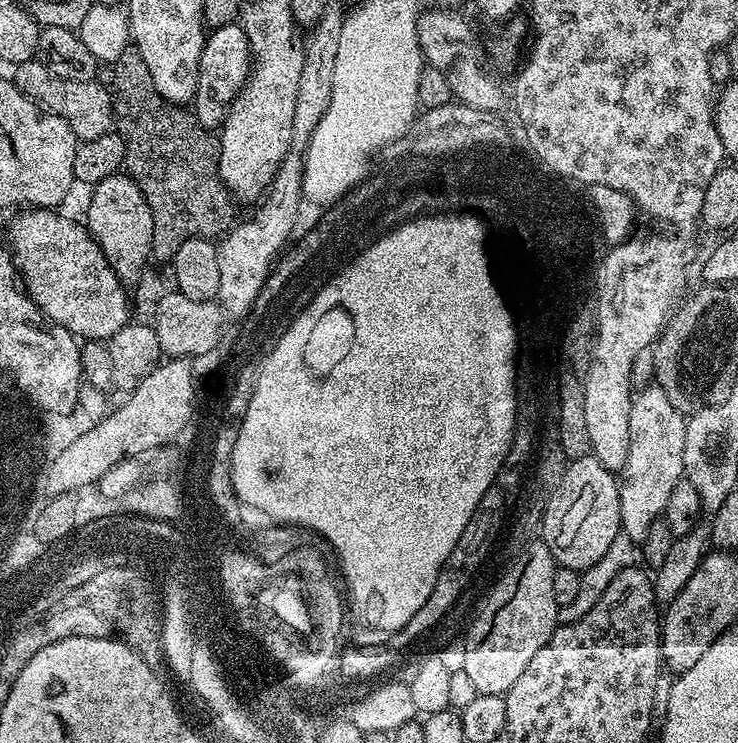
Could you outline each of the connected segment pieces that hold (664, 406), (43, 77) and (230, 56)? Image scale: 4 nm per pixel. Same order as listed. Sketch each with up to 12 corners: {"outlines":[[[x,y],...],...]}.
{"outlines":[[[659,386],[630,410],[623,535],[642,542],[684,476],[686,417]],[[39,58],[14,83],[83,142],[114,128],[114,96],[96,80],[50,74]],[[243,23],[207,33],[194,97],[203,128],[223,125],[251,72]]]}

